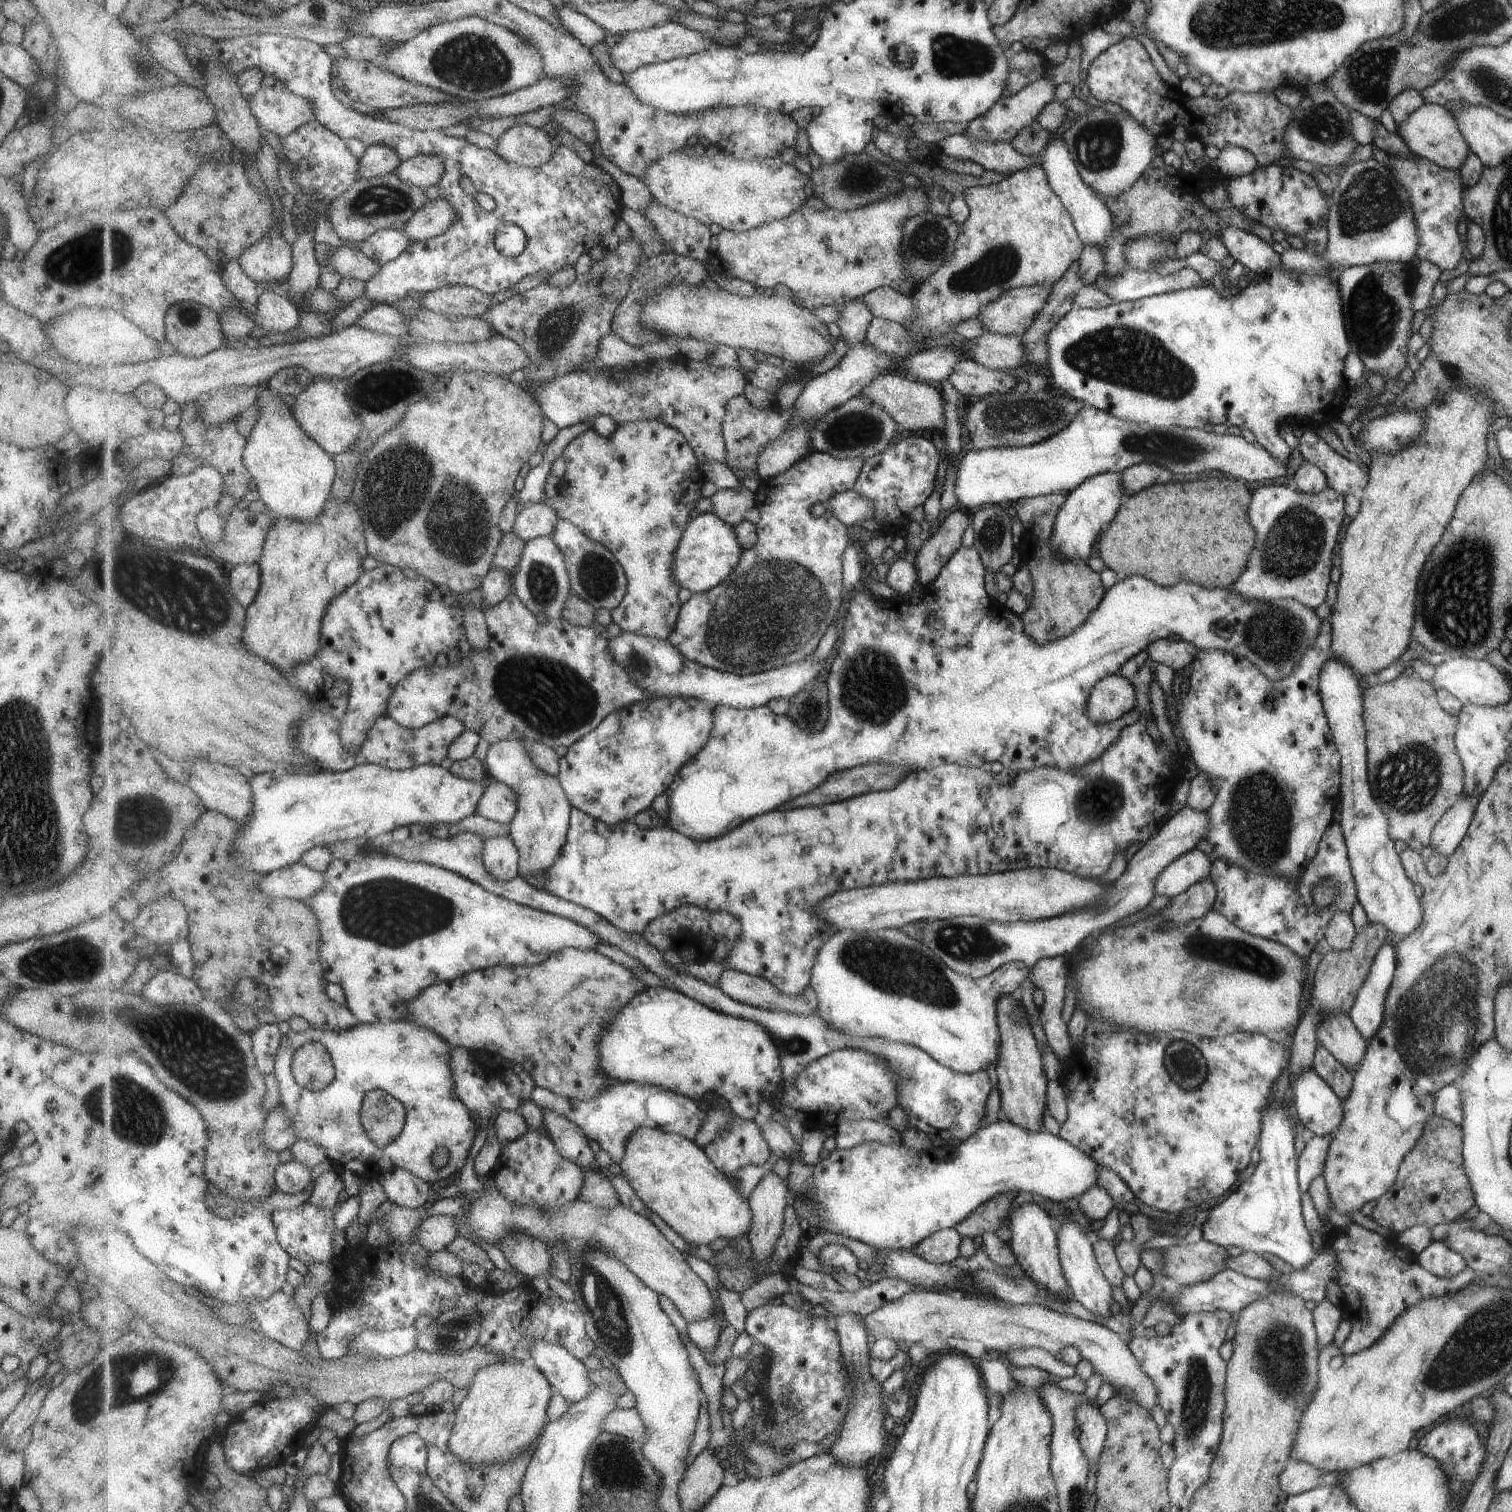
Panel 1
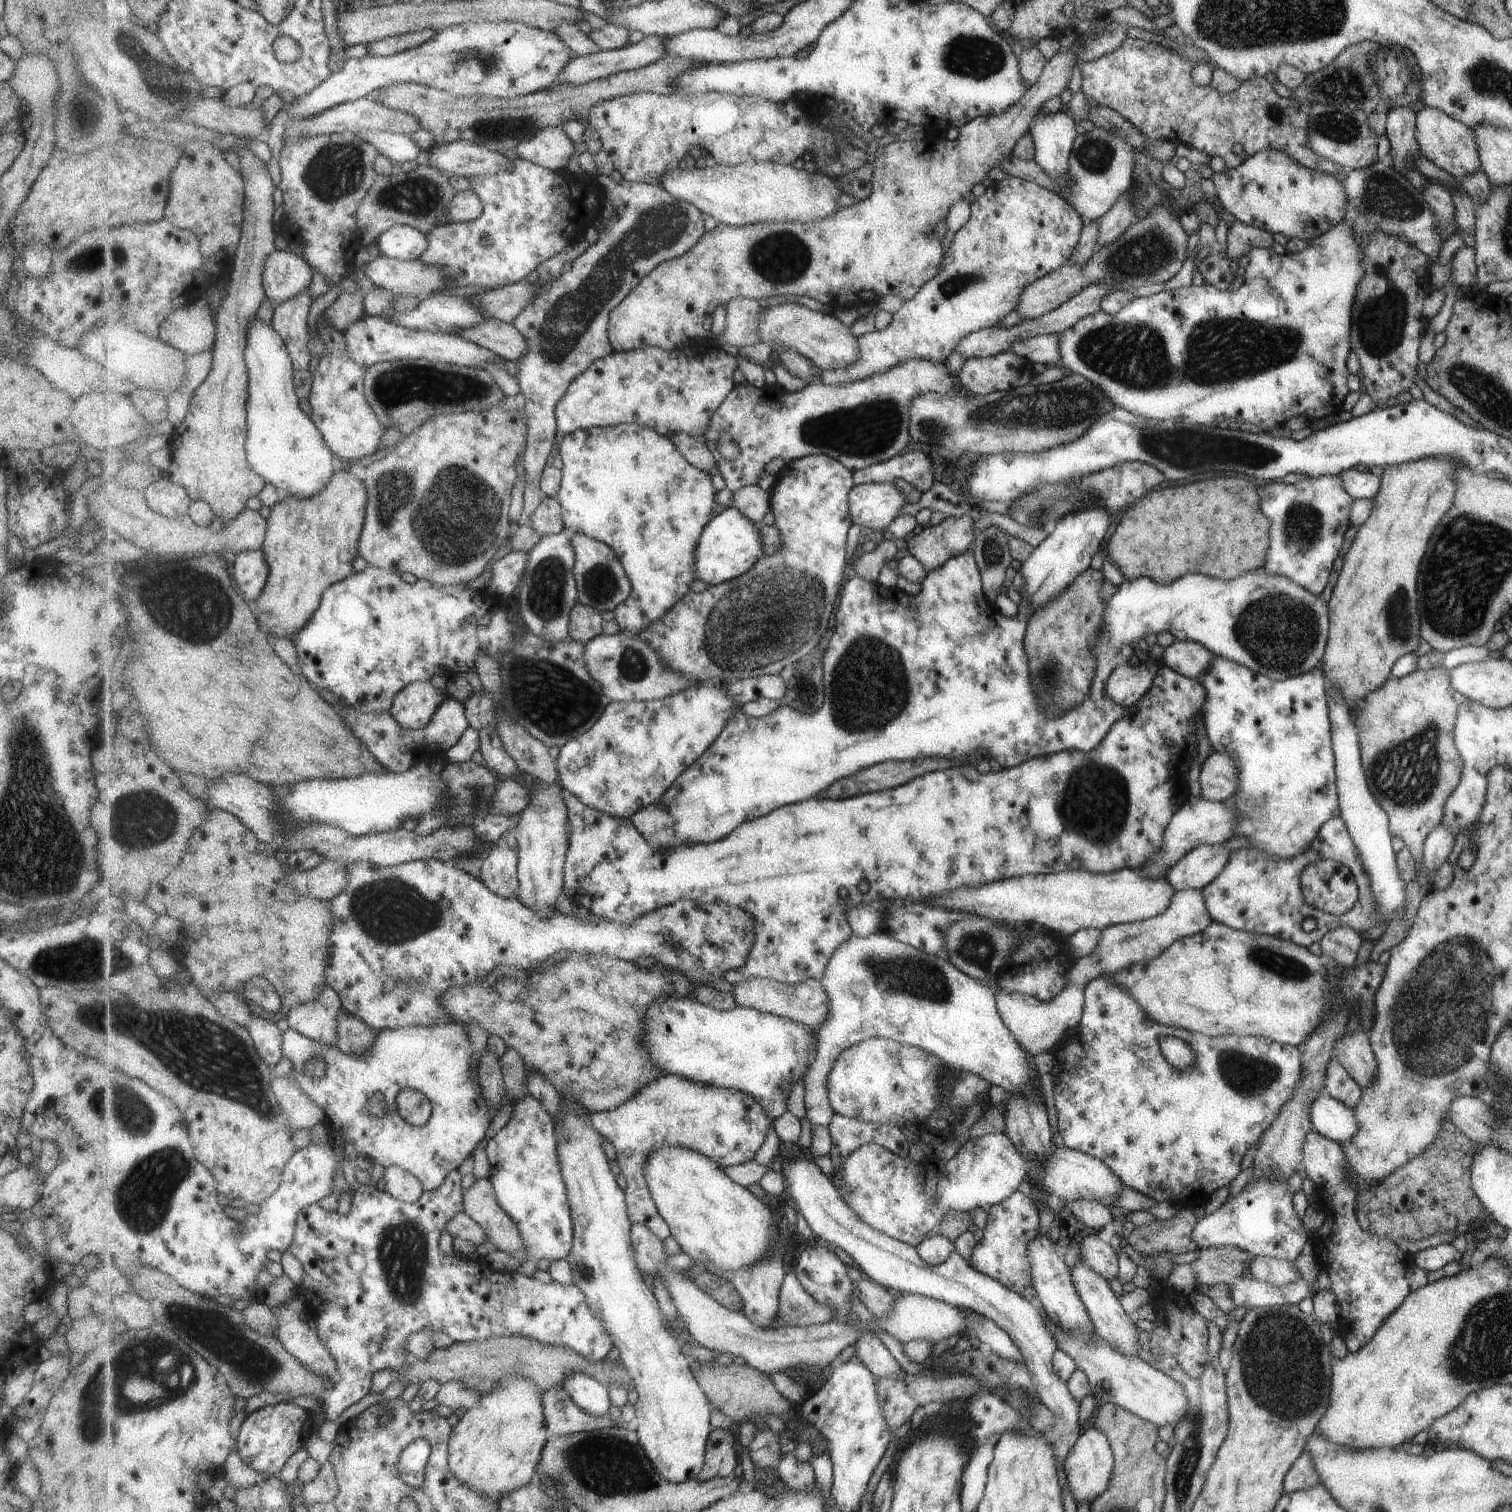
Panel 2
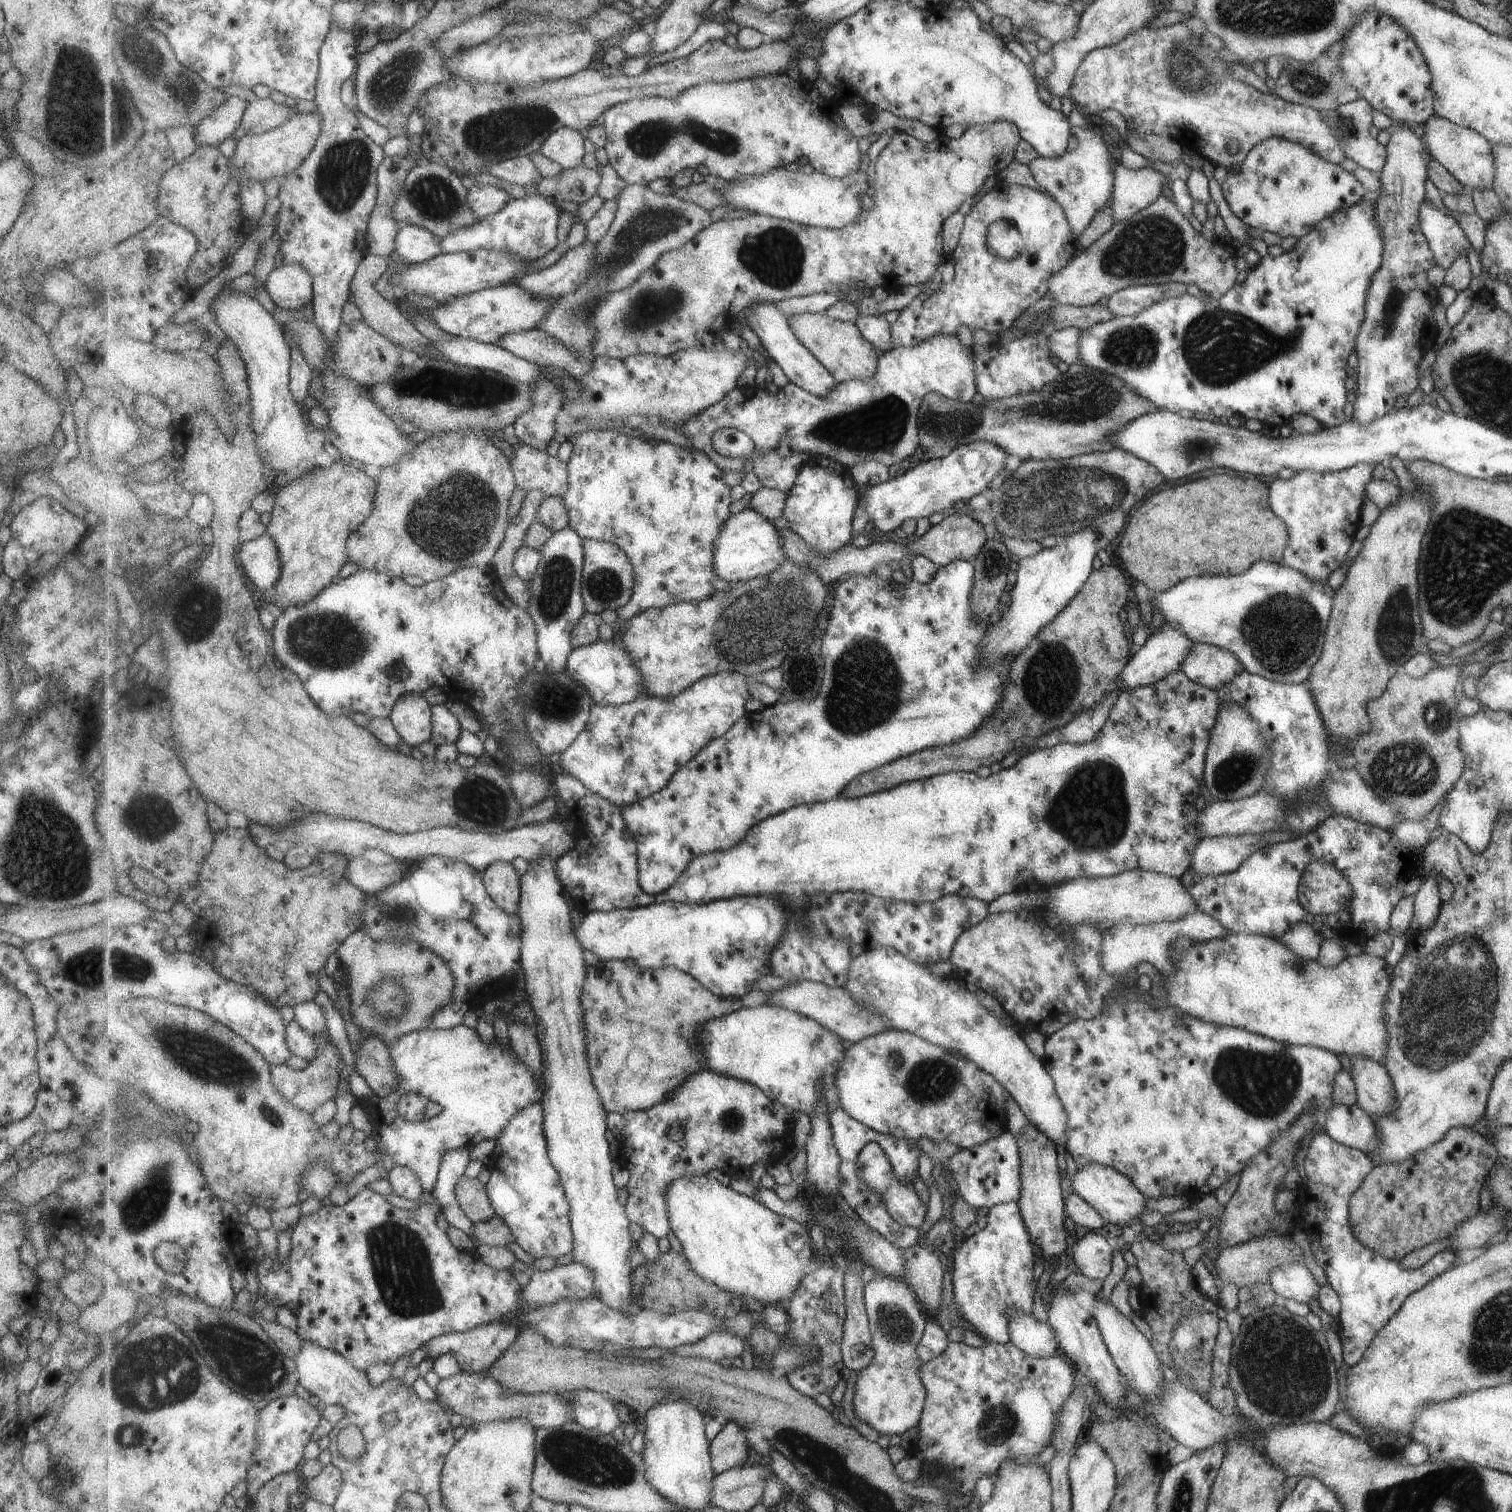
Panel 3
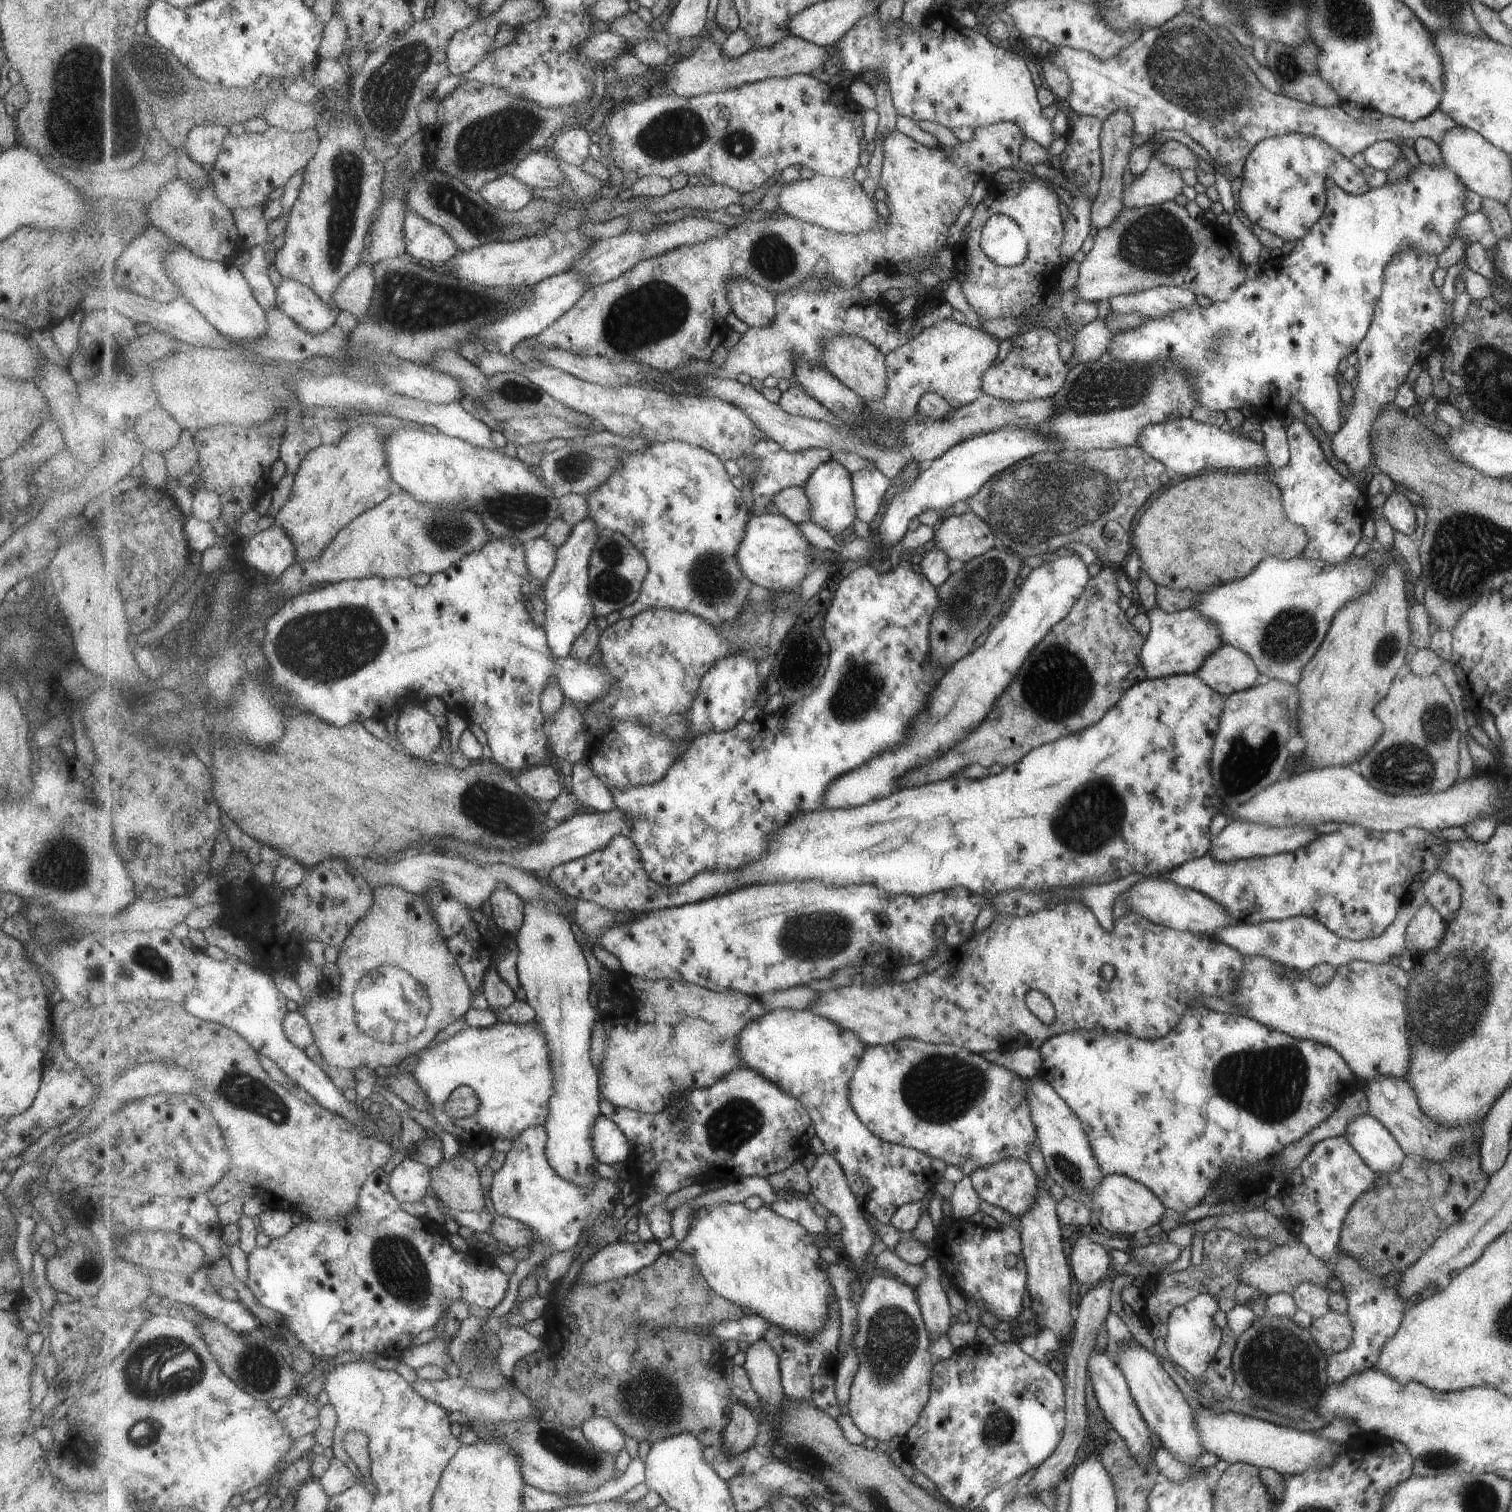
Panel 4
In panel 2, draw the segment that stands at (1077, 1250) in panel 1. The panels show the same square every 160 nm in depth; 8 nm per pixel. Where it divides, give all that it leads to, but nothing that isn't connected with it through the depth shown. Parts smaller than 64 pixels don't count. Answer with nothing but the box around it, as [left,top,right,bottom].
[1071,1259,1139,1357]

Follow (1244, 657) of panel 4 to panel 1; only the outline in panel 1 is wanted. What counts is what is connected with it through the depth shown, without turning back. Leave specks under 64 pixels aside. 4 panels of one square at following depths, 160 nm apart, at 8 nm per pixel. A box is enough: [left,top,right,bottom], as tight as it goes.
[1145,638,1198,673]

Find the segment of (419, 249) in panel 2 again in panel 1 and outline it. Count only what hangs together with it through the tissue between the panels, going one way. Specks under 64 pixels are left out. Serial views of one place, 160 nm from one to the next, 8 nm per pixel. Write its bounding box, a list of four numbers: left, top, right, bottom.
[358,229,415,265]

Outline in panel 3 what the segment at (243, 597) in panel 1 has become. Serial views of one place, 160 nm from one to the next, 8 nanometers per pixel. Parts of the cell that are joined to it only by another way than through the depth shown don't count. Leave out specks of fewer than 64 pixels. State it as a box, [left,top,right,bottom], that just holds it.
[237,532,282,592]

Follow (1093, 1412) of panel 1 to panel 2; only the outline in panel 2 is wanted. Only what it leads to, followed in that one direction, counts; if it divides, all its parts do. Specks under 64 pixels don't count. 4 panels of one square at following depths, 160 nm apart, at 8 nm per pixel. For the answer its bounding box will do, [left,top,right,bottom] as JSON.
[1061,1426,1113,1505]

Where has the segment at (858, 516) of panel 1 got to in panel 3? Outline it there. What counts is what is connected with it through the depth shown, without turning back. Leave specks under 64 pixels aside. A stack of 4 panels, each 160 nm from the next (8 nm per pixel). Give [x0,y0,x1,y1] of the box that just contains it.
[861,441,1013,532]

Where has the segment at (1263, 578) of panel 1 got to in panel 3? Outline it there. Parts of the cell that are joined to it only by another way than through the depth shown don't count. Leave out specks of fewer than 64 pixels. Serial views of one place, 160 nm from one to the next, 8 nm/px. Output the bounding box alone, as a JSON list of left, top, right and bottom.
[1270,463,1374,581]

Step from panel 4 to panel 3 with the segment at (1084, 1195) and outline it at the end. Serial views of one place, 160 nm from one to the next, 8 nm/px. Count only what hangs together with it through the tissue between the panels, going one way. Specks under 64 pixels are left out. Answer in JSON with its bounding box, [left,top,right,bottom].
[845,947,1067,1148]

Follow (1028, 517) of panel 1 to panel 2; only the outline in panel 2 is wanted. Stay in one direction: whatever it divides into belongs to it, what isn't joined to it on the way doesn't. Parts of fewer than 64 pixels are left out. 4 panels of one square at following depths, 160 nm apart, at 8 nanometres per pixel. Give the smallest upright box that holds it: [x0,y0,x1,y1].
[1023,568,1117,717]

